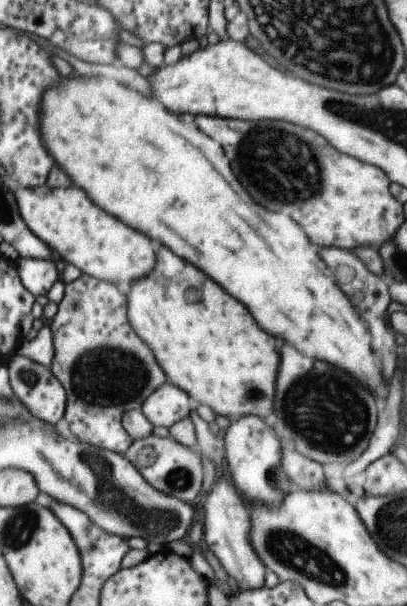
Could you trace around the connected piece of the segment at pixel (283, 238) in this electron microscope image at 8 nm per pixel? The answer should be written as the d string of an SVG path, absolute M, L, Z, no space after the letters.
M101 74L65 80L65 88L49 92L45 108L49 108L45 112L45 140L49 140L49 150L75 176L77 184L89 188L89 196L101 208L109 208L109 212L121 216L133 228L141 228L141 232L149 232L149 236L169 244L185 260L195 260L209 276L221 280L233 296L245 300L257 324L271 336L285 340L309 358L349 372L373 396L387 398L389 382L383 378L377 354L371 348L371 332L355 312L351 300L337 288L333 272L319 258L319 248L311 244L289 216L265 210L253 202L237 178L231 158L217 140L205 136L199 126L183 124L181 116L169 112L159 100Z

